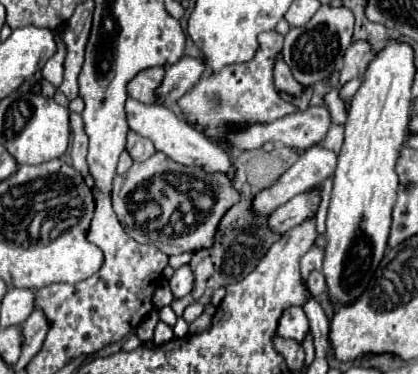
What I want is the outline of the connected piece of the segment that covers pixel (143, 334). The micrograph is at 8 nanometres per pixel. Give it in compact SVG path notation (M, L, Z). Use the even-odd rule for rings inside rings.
M154 308L147 317L145 317L144 321L139 324L137 327L137 336L142 341L152 341L154 329L159 322L159 316L156 311L157 309Z

